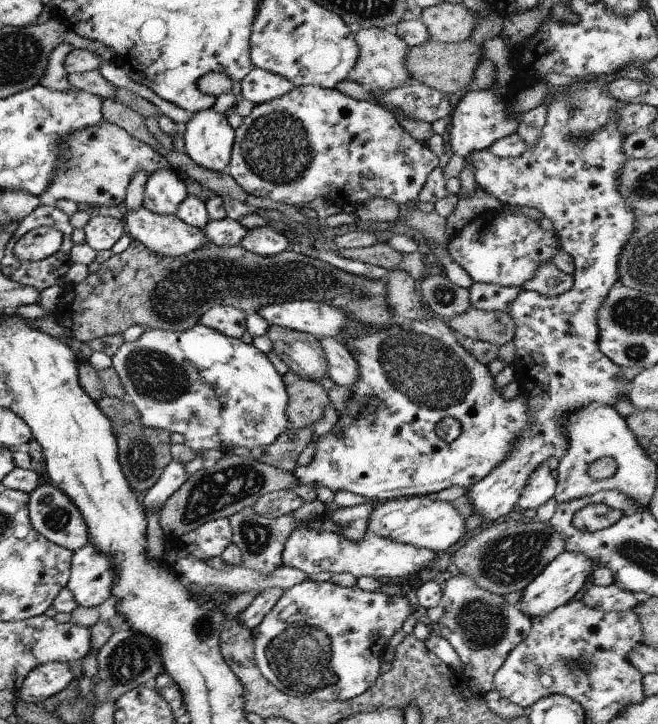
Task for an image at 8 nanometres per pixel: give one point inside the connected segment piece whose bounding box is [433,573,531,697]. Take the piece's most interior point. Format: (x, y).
(482, 629)

